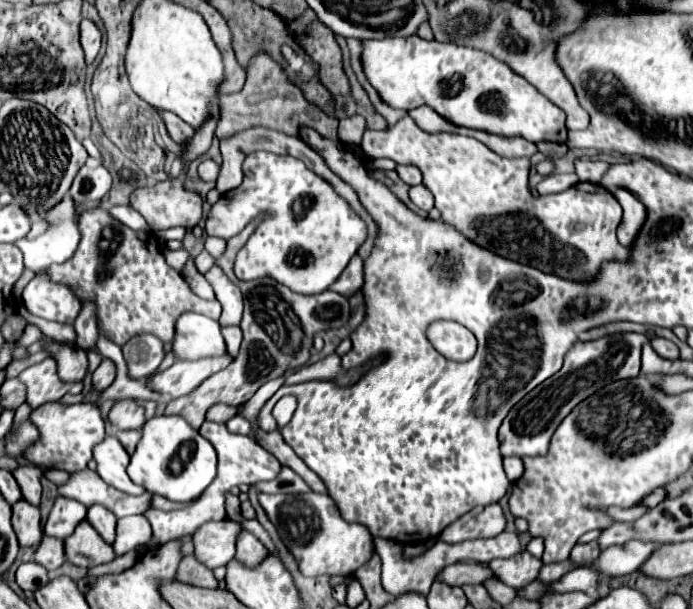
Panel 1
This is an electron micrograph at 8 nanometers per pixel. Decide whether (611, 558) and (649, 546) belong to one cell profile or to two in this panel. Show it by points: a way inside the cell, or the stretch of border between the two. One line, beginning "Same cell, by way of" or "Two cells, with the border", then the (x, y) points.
Same cell, by way of (631, 559)

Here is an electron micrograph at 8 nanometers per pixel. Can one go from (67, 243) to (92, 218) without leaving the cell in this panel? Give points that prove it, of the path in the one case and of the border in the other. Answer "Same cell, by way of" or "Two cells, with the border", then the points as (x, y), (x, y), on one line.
Two cells, with the border (48, 271), (54, 264), (63, 264), (65, 263), (65, 261), (70, 261), (75, 256), (80, 240), (82, 239), (82, 233), (79, 229), (79, 217)

